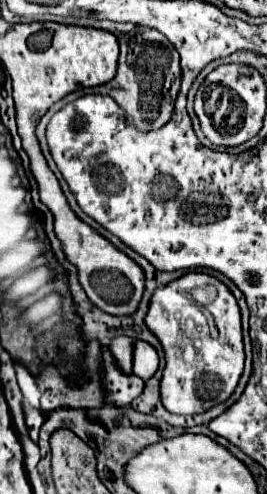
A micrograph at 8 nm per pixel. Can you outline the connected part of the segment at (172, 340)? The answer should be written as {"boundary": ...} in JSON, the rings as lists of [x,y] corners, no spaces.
{"boundary":[[[187,273],[169,285],[155,289],[145,315],[145,325],[165,351],[165,369],[159,389],[167,411],[195,415],[231,397],[245,361],[241,313],[233,293],[219,279],[207,273]]]}

